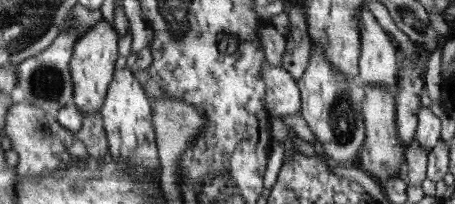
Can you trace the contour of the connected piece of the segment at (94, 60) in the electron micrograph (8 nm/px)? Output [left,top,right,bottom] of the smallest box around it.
[69,18,118,115]

